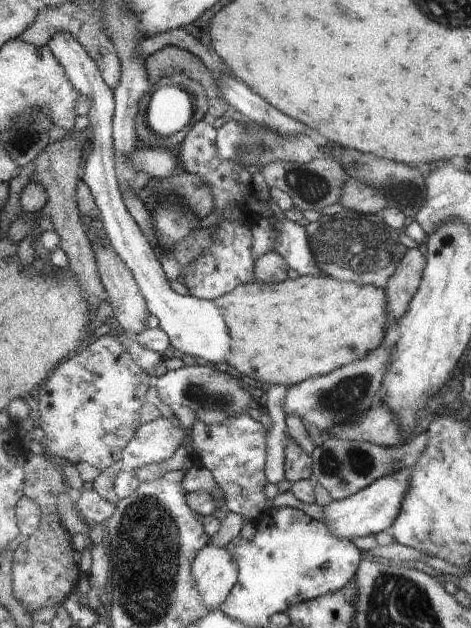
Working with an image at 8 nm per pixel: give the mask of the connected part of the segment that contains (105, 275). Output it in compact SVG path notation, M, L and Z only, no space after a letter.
M107 240L97 247L95 245L95 253L97 253L97 264L98 271L100 275L100 280L102 281L105 291L107 291L107 299L113 309L115 319L119 321L119 325L123 327L124 331L129 334L137 335L141 331L145 331L147 325L145 325L145 320L147 319L149 313L146 307L145 299L135 283L131 271L125 267L125 263L121 261L121 258L114 251L113 247L107 243Z

